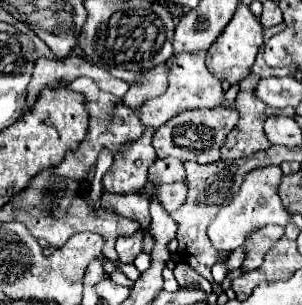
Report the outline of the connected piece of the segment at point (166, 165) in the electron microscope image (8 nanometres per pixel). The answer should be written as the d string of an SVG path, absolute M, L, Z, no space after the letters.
M165 158L165 160L155 160L151 164L151 174L153 178L163 184L171 184L171 182L181 182L185 178L185 170L183 164L177 158Z

